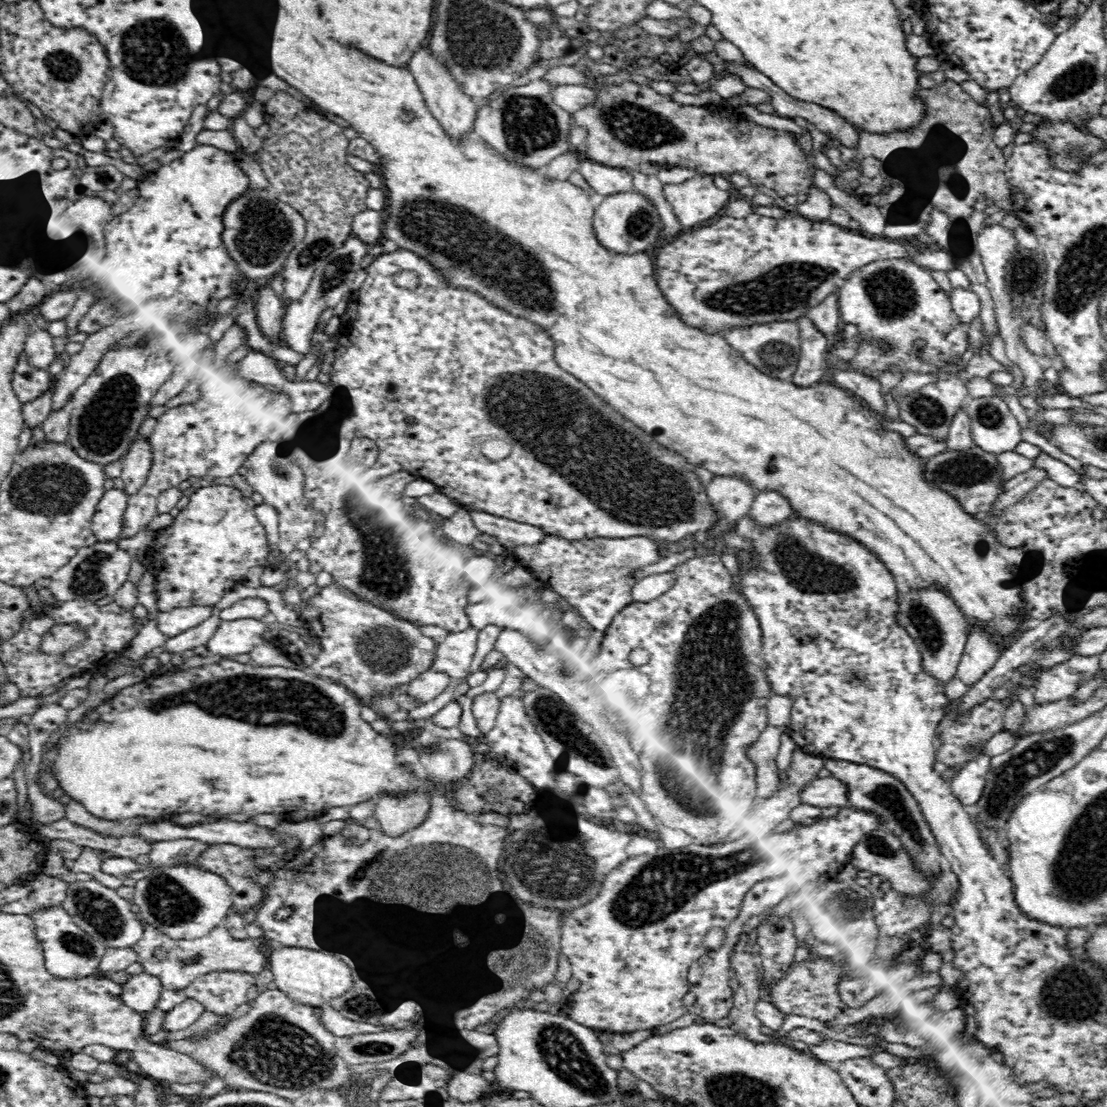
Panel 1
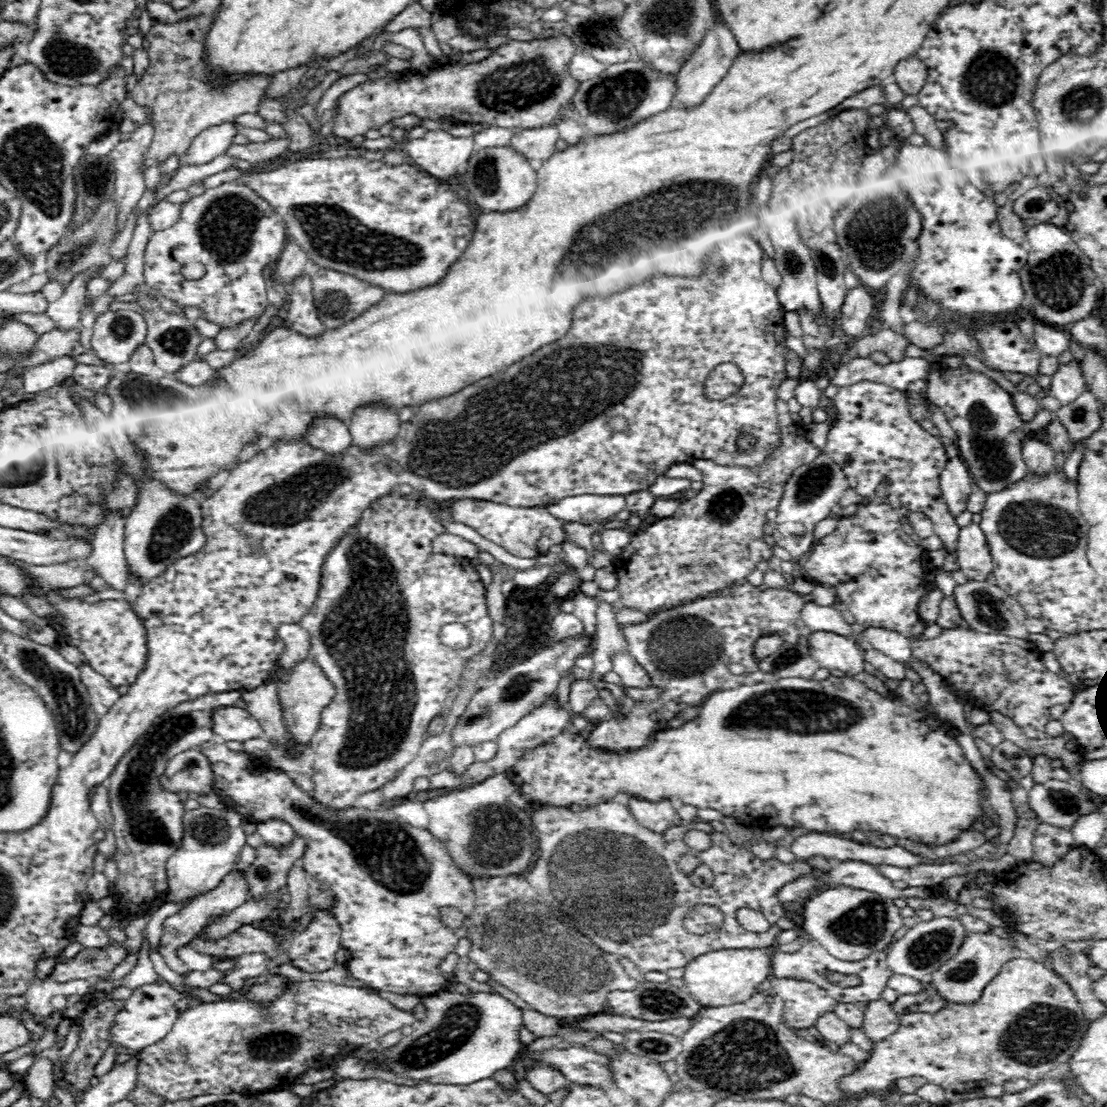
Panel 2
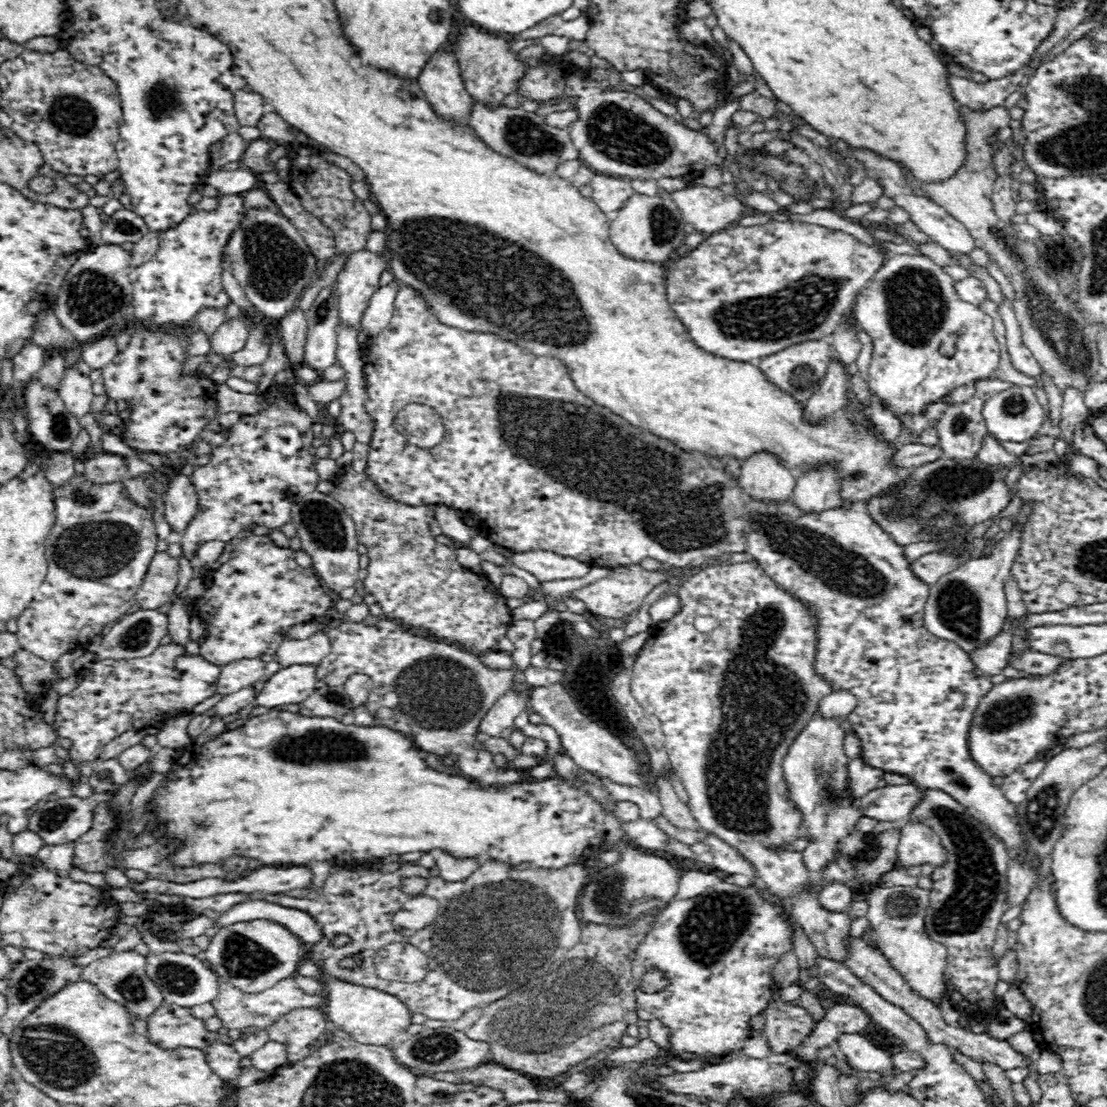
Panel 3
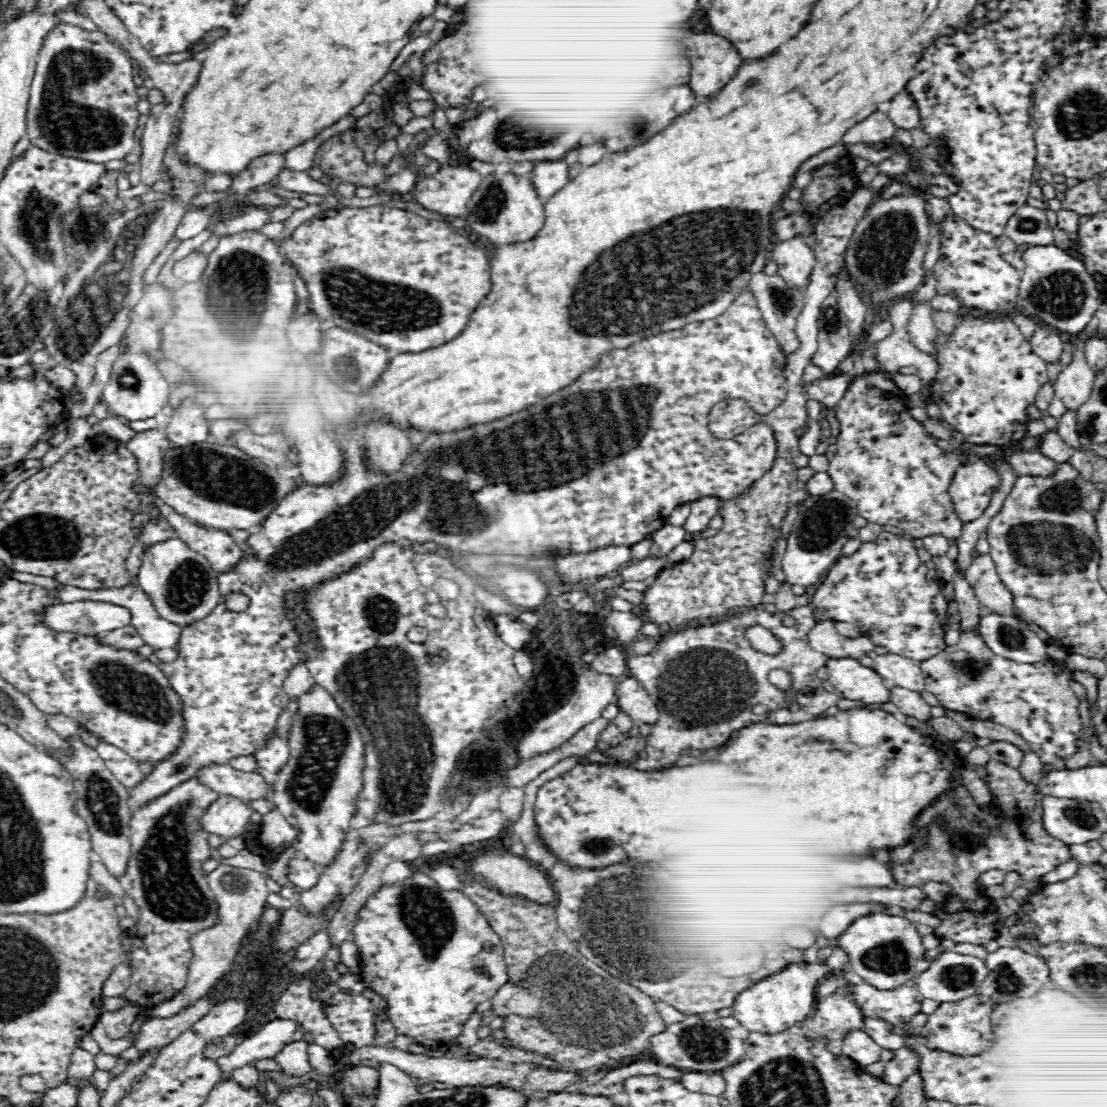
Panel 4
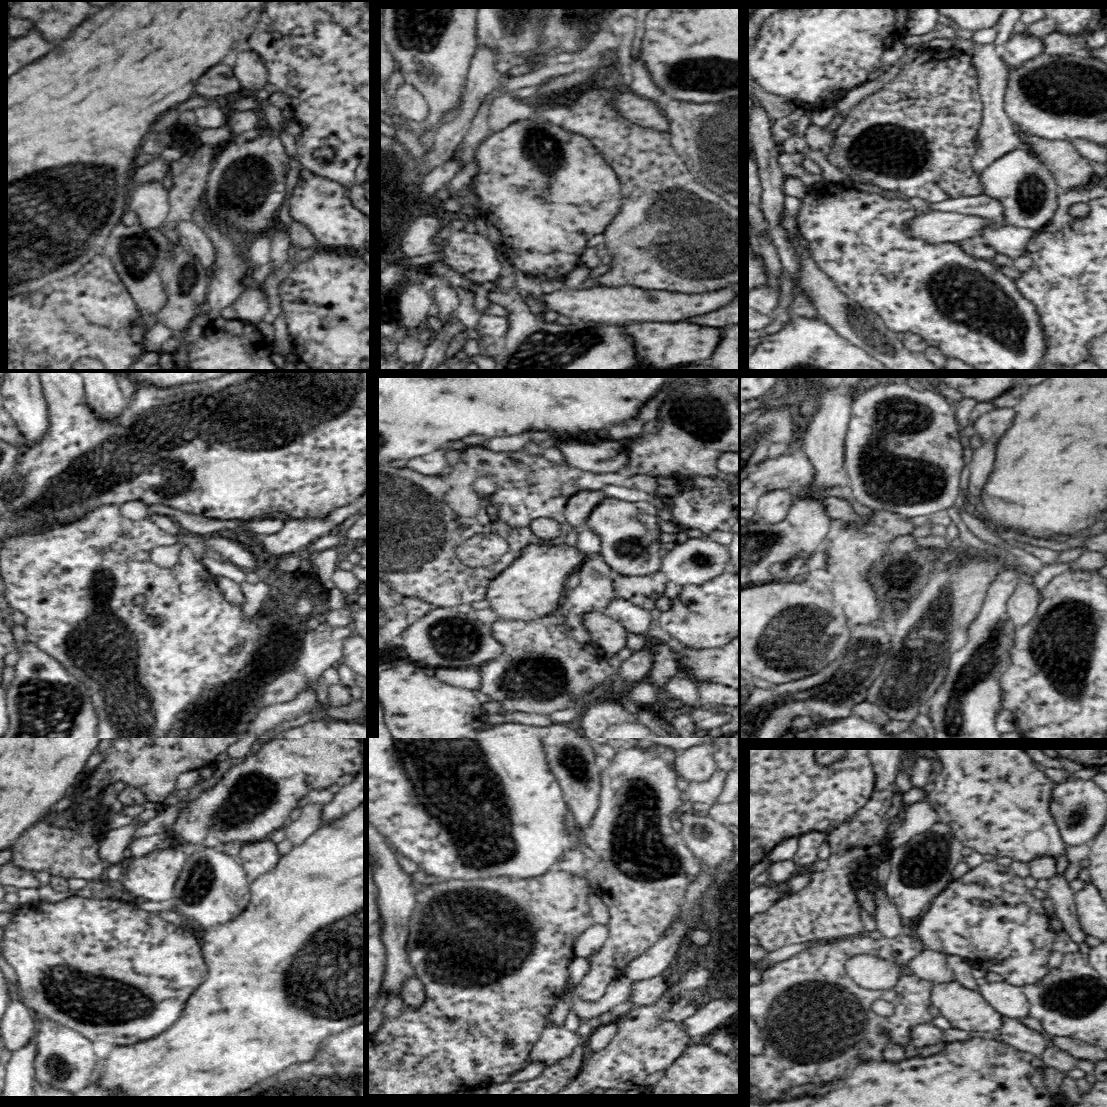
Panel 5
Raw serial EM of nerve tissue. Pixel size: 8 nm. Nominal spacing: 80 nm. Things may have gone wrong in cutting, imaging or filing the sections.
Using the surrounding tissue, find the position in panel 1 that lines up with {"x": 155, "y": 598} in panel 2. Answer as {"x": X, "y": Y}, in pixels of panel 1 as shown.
{"x": 929, "y": 680}

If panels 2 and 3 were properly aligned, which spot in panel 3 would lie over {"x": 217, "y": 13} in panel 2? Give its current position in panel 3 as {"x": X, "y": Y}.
{"x": 940, "y": 90}

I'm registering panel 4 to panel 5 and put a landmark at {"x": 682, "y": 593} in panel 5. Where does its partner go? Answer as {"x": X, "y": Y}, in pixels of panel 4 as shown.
{"x": 934, "y": 1007}

